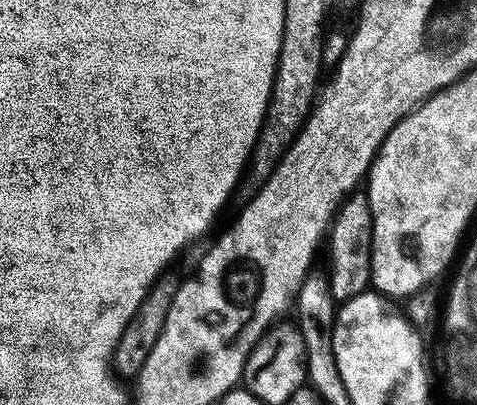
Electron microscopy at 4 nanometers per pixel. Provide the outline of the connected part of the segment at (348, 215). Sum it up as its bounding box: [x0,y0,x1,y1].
[327,191,373,303]

